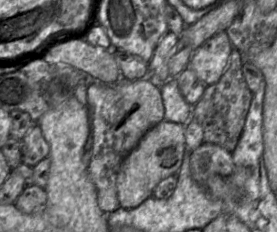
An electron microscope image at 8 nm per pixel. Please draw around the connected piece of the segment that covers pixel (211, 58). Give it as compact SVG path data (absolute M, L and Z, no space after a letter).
M219 32L194 51L187 67L193 70L206 86L212 85L219 81L227 68L231 50L232 43L226 32Z

